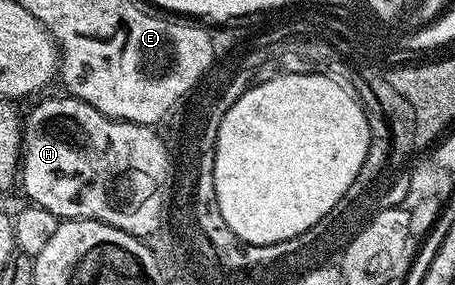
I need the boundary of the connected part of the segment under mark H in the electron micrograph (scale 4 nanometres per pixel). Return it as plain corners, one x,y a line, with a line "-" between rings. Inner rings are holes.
69,94
61,95
42,100
30,113
25,113
20,161
20,188
22,184
22,192
27,196
25,199
44,210
52,210
52,214
62,220
99,220
139,238
159,231
158,208
166,168
160,138
144,125
110,120
102,116
100,110
88,106
88,102

